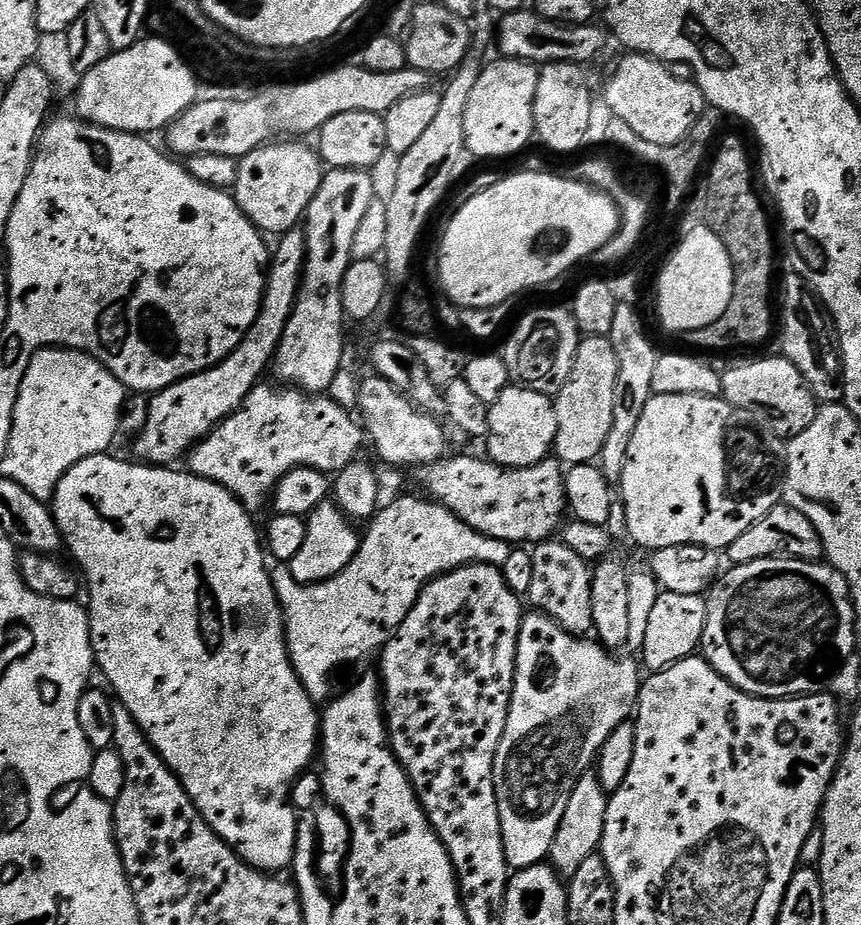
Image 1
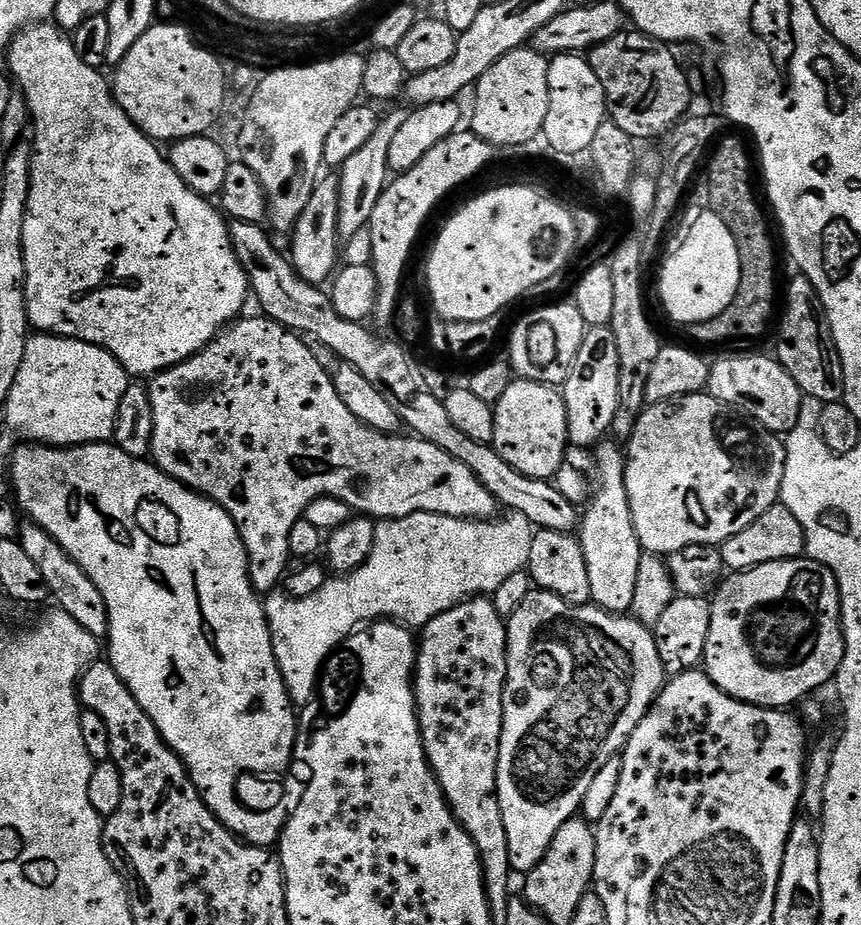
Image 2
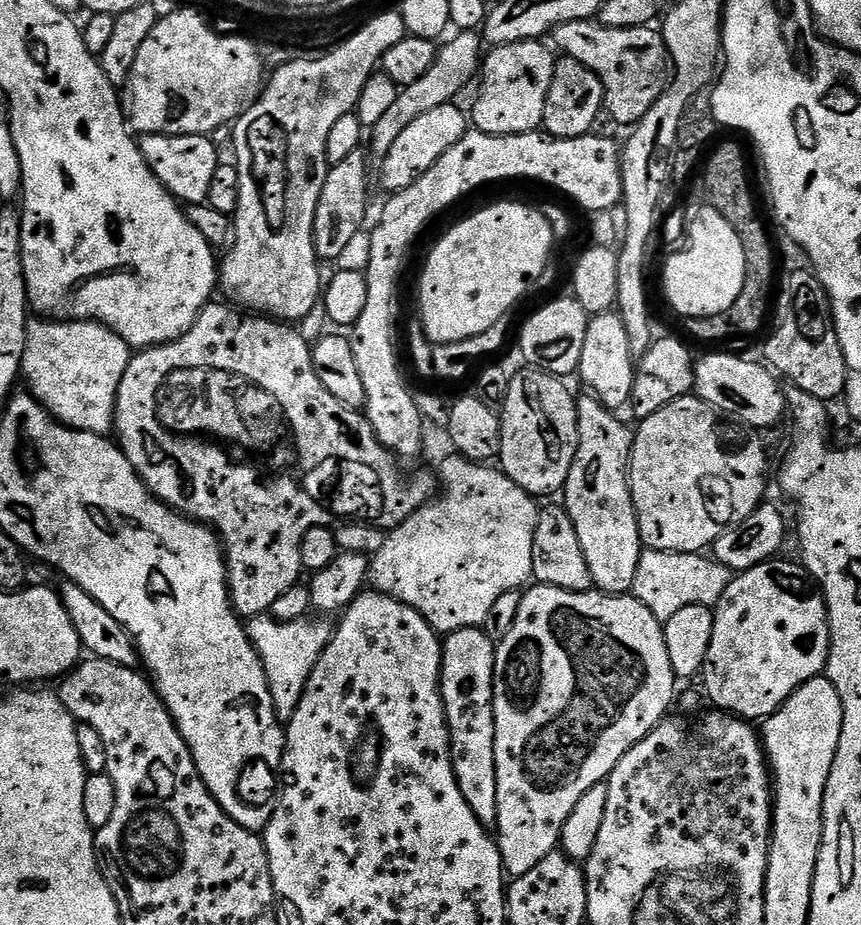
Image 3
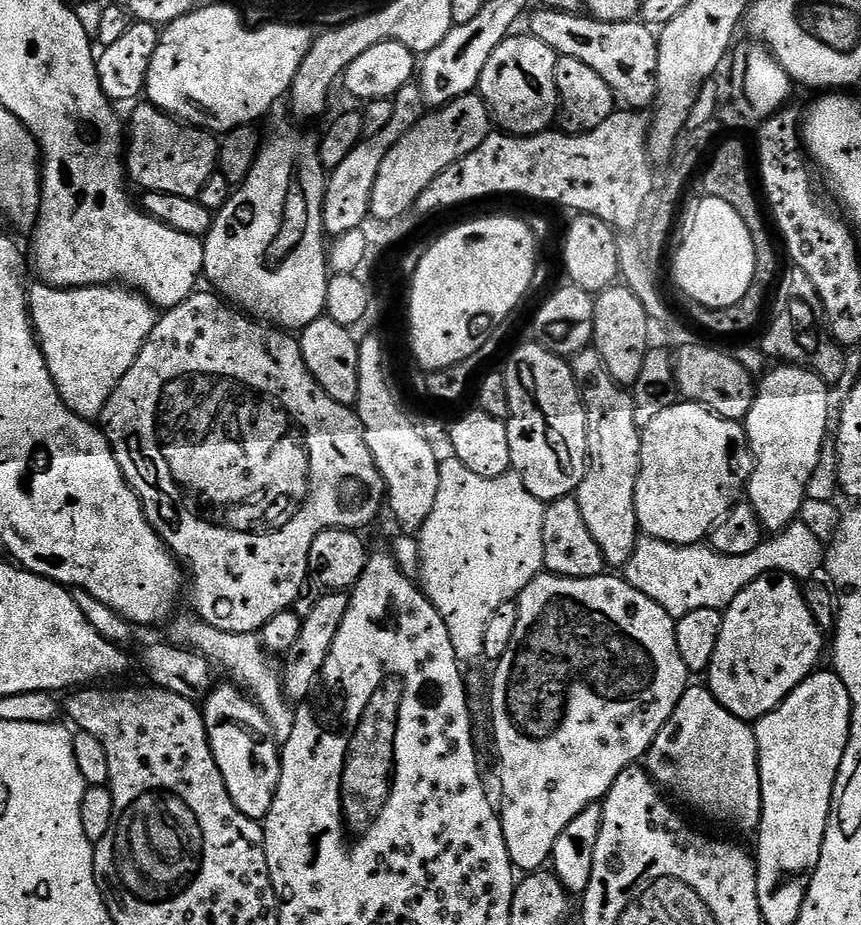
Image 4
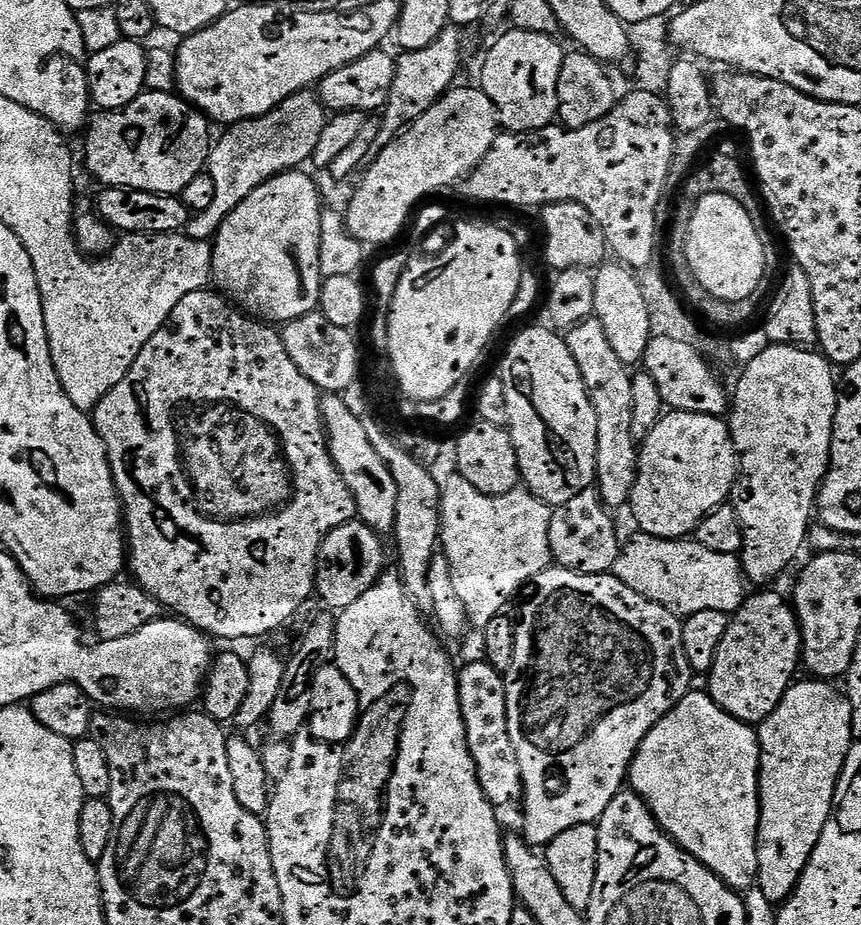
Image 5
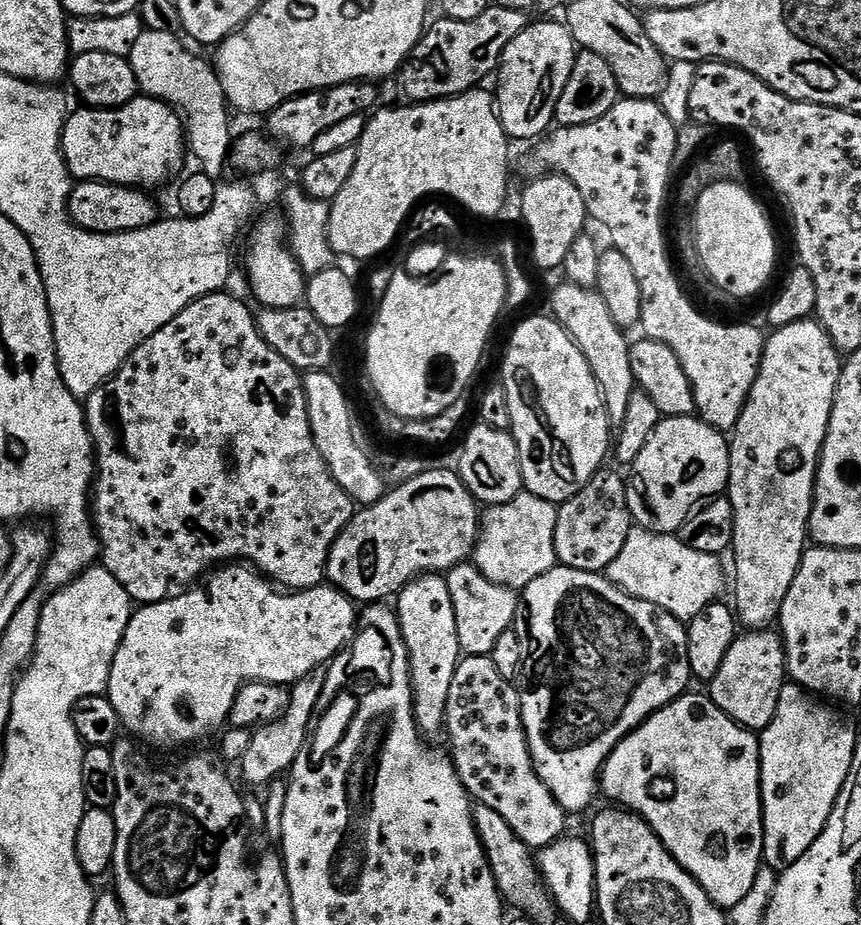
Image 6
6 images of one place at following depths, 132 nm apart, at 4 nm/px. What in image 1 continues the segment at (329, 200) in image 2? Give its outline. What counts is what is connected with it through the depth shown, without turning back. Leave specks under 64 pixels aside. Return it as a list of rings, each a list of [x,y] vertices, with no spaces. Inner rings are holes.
[[[297,226],[285,232],[283,236],[279,237],[275,241],[274,247],[270,252],[270,263],[268,266],[268,271],[266,273],[266,279],[264,282],[264,297],[262,298],[262,306],[258,310],[258,318],[254,318],[254,326],[250,326],[250,330],[244,335],[244,341],[235,348],[234,351],[221,364],[216,364],[212,368],[206,369],[204,372],[199,372],[193,376],[187,376],[185,380],[179,380],[176,384],[171,384],[170,387],[162,389],[161,392],[155,393],[151,397],[152,400],[148,404],[148,421],[144,424],[144,429],[140,432],[140,437],[136,440],[136,452],[141,461],[145,464],[151,464],[153,466],[172,466],[177,462],[175,460],[183,461],[187,457],[188,453],[200,443],[201,440],[207,438],[214,429],[216,429],[219,424],[221,424],[224,419],[230,414],[234,414],[241,406],[244,399],[252,393],[252,389],[256,387],[257,384],[261,383],[262,377],[260,376],[264,372],[264,367],[271,365],[273,363],[274,357],[276,355],[276,347],[282,342],[282,334],[286,330],[286,322],[290,322],[290,314],[294,310],[296,305],[296,298],[300,295],[300,283],[304,277],[304,263],[306,262],[306,238],[304,237],[303,227]]]

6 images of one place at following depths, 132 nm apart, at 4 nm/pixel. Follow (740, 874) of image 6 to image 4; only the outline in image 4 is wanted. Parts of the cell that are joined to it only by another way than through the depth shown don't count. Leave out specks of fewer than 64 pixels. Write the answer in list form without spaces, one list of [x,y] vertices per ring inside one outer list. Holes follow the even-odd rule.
[[[706,686],[684,691],[674,714],[648,747],[646,771],[682,803],[744,832],[759,829],[762,798],[756,733],[749,721],[738,719],[717,702]]]

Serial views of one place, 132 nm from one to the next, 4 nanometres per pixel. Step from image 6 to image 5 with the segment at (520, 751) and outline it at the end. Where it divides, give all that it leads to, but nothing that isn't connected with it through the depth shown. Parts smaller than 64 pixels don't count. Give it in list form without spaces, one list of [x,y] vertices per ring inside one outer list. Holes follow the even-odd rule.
[[[483,659],[464,664],[459,669],[456,681],[462,722],[466,726],[466,742],[486,798],[494,806],[519,805],[524,799],[524,782],[518,764],[518,750],[514,750],[514,741],[510,738],[504,676],[494,670],[487,659]]]

